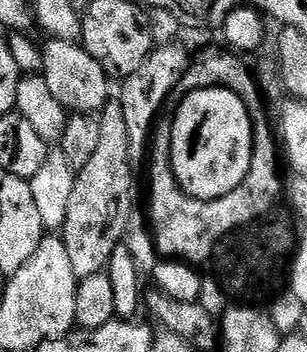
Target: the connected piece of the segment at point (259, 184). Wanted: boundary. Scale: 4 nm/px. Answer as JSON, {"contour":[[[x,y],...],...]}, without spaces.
{"contour":[[[231,48],[224,49],[204,49],[200,54],[191,58],[188,70],[182,75],[182,79],[174,87],[171,95],[173,102],[179,103],[185,97],[189,97],[196,89],[201,88],[202,83],[208,87],[226,87],[234,91],[246,103],[248,112],[252,114],[252,158],[250,159],[250,171],[246,179],[230,195],[219,197],[213,201],[203,201],[194,199],[182,191],[178,179],[172,170],[172,118],[173,114],[168,111],[161,112],[160,116],[154,122],[154,128],[150,134],[150,153],[152,149],[152,158],[148,161],[148,213],[152,216],[152,233],[156,236],[156,249],[164,259],[179,259],[185,263],[197,263],[204,261],[216,253],[216,245],[228,233],[241,229],[246,223],[257,221],[263,213],[270,213],[277,208],[279,199],[286,189],[286,181],[282,176],[280,178],[280,161],[282,165],[282,145],[278,140],[277,130],[274,128],[274,121],[268,118],[268,109],[264,106],[264,97],[260,94],[260,85],[256,82],[254,74],[248,70],[248,65],[241,54],[233,51]]]}

